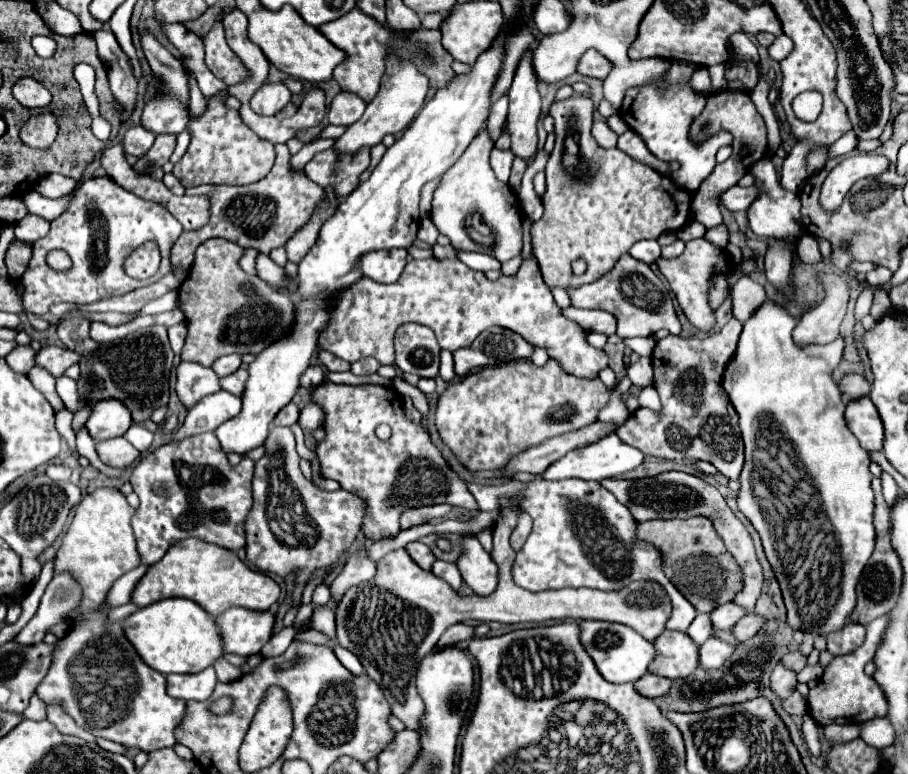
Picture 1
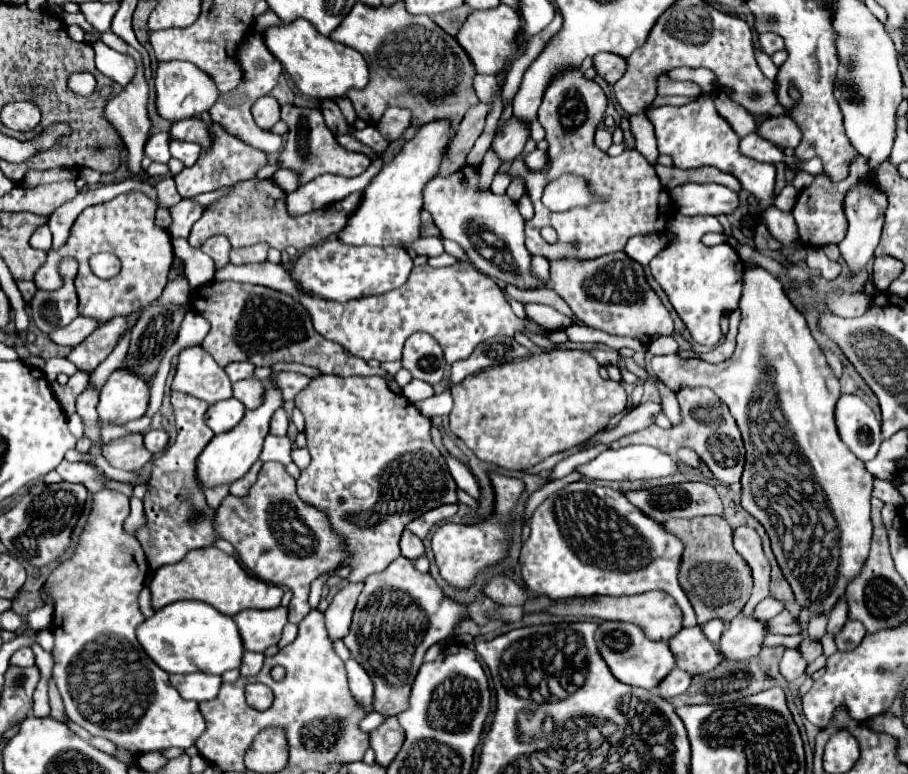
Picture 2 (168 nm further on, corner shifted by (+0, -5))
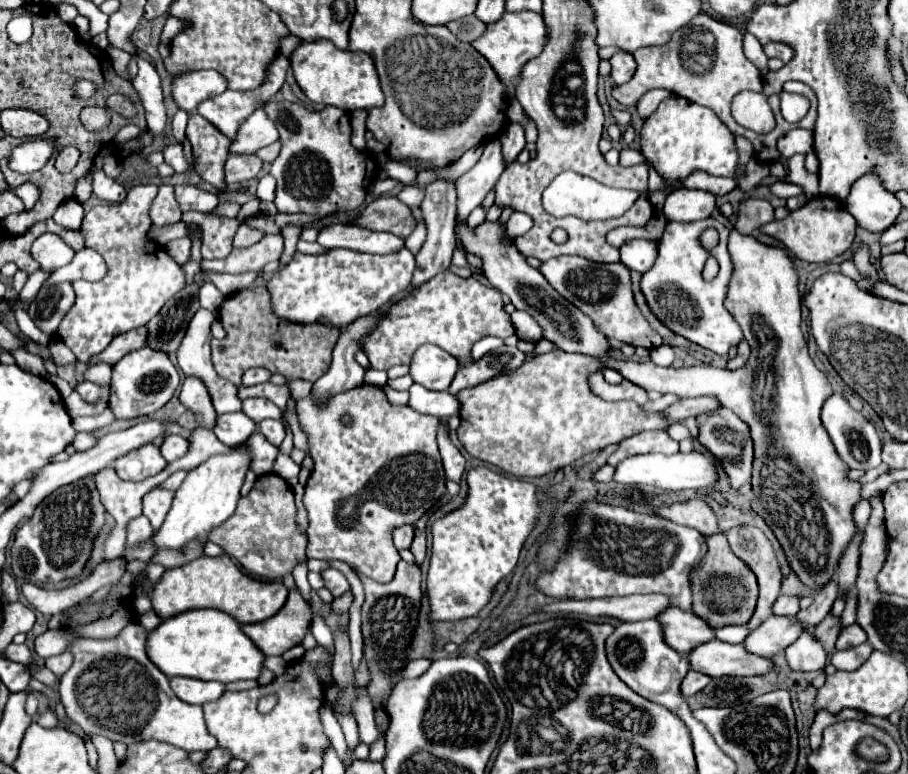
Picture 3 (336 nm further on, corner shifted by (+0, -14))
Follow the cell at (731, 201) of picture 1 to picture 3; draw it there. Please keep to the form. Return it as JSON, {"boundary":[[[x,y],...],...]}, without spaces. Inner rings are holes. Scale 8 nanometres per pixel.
{"boundary":[[[674,190],[664,202],[664,214],[668,220],[678,222],[694,222],[708,218],[716,208],[716,196],[704,190]]]}

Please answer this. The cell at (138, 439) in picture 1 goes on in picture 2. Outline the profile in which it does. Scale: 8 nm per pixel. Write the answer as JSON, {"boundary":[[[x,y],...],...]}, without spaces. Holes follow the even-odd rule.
{"boundary":[[[150,429],[150,431],[144,435],[144,447],[146,447],[152,455],[162,453],[162,449],[166,447],[166,443],[168,443],[168,433],[162,431],[162,429]]]}

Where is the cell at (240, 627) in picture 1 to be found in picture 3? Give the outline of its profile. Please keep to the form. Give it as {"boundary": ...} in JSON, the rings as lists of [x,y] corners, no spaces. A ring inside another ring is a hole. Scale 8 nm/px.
{"boundary":[[[292,588],[278,614],[260,624],[242,624],[240,628],[266,656],[280,656],[292,646],[302,644],[304,634],[310,632],[310,622],[312,610],[308,602],[304,602],[298,588]]]}

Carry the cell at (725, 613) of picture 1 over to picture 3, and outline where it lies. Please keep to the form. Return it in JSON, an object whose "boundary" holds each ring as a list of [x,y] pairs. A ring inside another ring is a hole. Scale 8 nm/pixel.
{"boundary":[[[780,596],[774,604],[774,614],[780,614],[780,616],[796,614],[798,610],[800,610],[800,598],[794,598],[794,596]]]}

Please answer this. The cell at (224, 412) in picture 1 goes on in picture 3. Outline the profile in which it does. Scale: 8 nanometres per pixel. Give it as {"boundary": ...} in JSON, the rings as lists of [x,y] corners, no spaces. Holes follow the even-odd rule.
{"boundary":[[[244,412],[218,416],[214,426],[214,434],[218,436],[218,440],[230,448],[244,444],[254,432],[256,432],[256,422],[250,420]]]}

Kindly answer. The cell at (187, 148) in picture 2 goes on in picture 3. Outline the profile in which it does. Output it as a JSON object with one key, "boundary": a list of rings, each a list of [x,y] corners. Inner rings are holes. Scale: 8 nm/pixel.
{"boundary":[[[178,110],[176,114],[174,114],[174,120],[172,120],[172,128],[174,128],[174,136],[176,136],[176,140],[178,142],[182,142],[184,140],[184,130],[186,130],[186,122],[188,122],[188,114],[184,112],[184,110]]]}

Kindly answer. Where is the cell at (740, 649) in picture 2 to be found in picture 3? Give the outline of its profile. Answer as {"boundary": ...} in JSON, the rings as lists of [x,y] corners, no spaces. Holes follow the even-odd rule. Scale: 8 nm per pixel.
{"boundary":[[[770,616],[744,640],[744,646],[752,654],[770,658],[796,642],[804,630],[806,626],[796,616]]]}

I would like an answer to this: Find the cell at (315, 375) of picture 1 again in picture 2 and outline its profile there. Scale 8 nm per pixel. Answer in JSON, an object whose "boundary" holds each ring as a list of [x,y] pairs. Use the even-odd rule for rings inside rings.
{"boundary":[[[272,373],[270,379],[274,383],[278,383],[278,387],[282,389],[282,395],[284,395],[286,401],[294,399],[300,393],[300,389],[308,387],[308,381],[312,381],[310,377],[306,377],[302,373]]]}

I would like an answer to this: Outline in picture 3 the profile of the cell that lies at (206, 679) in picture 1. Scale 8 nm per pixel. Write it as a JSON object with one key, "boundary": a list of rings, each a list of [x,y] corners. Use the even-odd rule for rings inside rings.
{"boundary":[[[182,676],[170,678],[170,686],[176,692],[176,696],[188,704],[204,704],[210,700],[218,700],[224,692],[224,684],[220,682],[204,682]]]}

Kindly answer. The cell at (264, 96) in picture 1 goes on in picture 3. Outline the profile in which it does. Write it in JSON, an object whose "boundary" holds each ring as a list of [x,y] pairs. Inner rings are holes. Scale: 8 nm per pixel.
{"boundary":[[[258,108],[254,114],[250,114],[240,126],[240,134],[236,134],[236,142],[230,144],[230,154],[256,154],[260,148],[270,146],[278,140],[278,130],[274,122],[264,114],[262,108]]]}

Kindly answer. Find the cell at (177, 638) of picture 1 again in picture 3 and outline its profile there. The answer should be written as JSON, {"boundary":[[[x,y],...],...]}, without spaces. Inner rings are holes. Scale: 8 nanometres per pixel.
{"boundary":[[[204,608],[188,610],[164,620],[156,630],[148,632],[146,650],[150,660],[172,676],[192,676],[198,680],[216,680],[222,684],[238,680],[258,680],[266,656],[260,648],[246,638],[240,624],[226,612]]]}

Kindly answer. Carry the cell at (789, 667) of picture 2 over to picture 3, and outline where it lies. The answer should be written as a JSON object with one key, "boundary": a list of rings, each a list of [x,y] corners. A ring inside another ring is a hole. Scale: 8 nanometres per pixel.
{"boundary":[[[804,632],[792,646],[786,648],[786,660],[796,672],[810,672],[826,666],[826,650],[812,632]]]}

